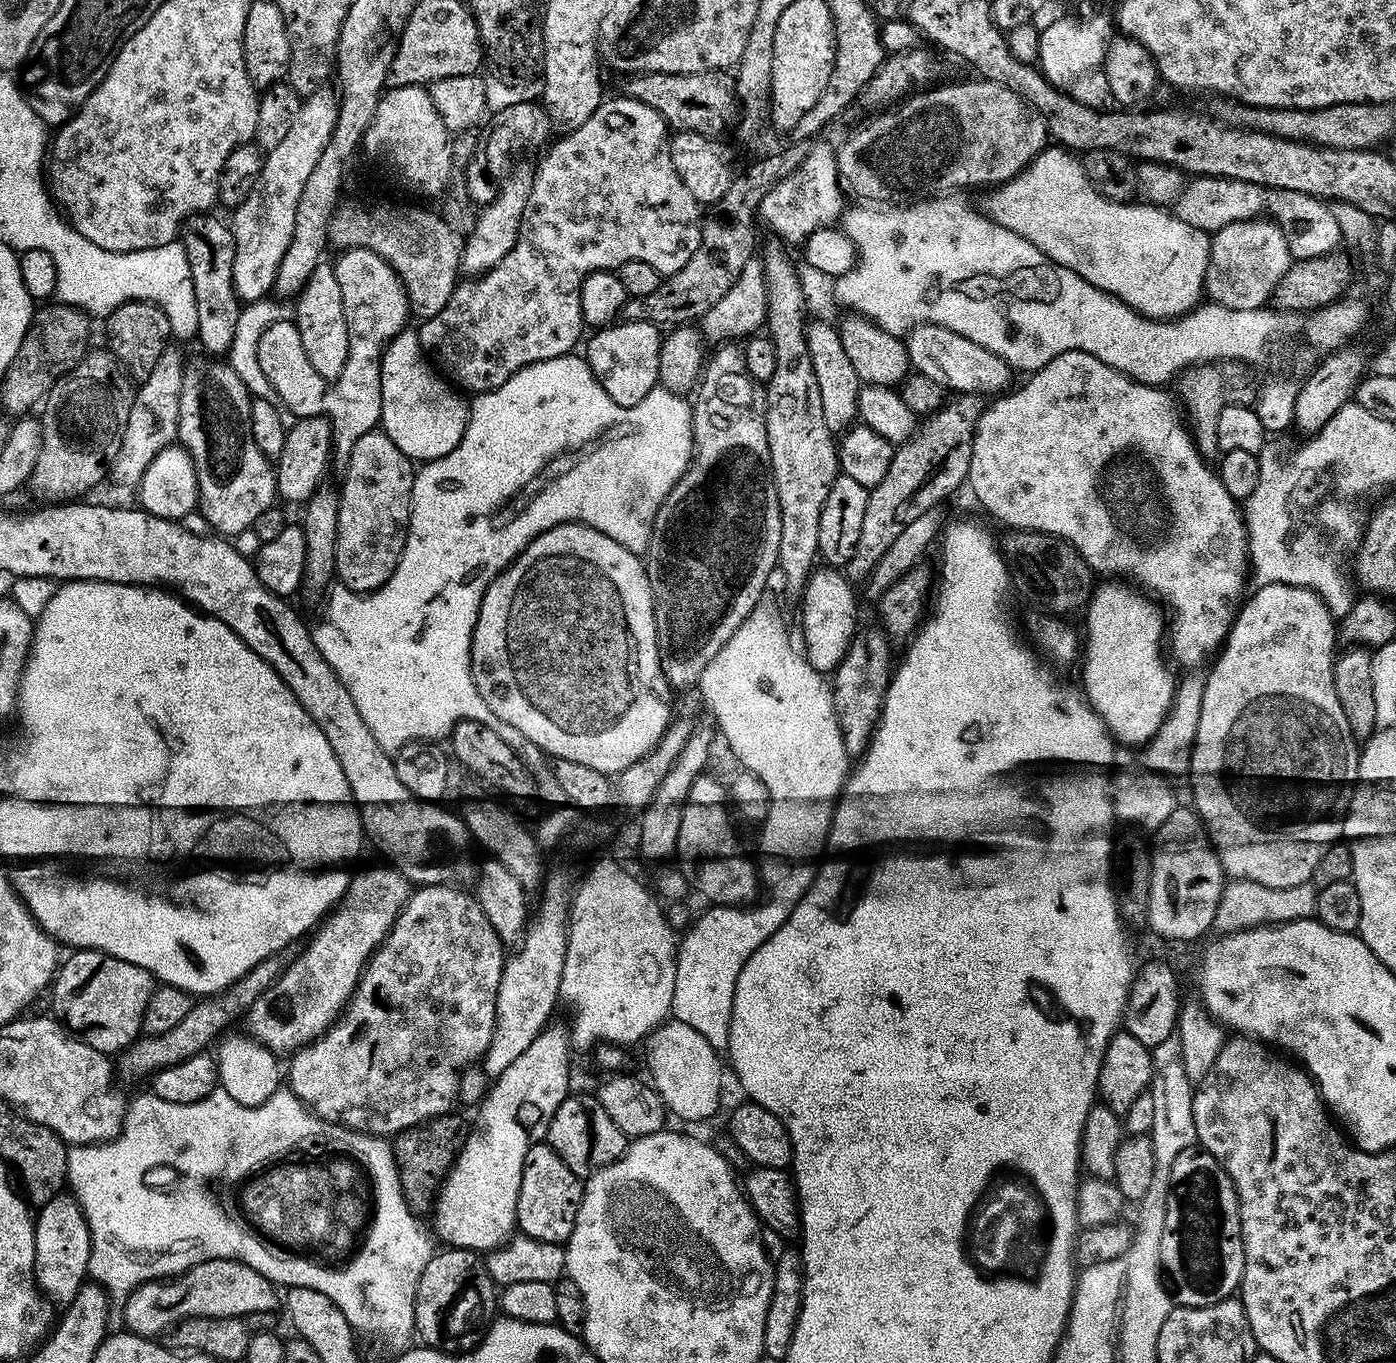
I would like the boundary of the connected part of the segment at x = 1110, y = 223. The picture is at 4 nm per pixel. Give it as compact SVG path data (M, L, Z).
M1084 151L1086 152L1082 153L1081 156L1058 157L1056 168L1040 168L1037 170L1036 176L1021 174L1015 180L1010 180L999 185L995 189L996 196L1000 199L1001 214L999 213L999 215L1006 221L1008 227L1012 228L1018 235L1029 240L1034 246L1038 246L1038 250L1042 250L1042 254L1046 254L1046 258L1050 258L1052 263L1062 266L1074 274L1078 274L1078 278L1090 282L1090 286L1094 286L1114 298L1118 298L1123 304L1130 306L1138 314L1148 316L1152 320L1175 320L1178 316L1185 316L1185 314L1192 311L1194 306L1201 303L1202 297L1205 295L1204 275L1208 269L1209 233L1203 232L1201 229L1196 229L1175 211L1172 211L1173 213L1167 212L1166 209L1159 208L1156 204L1127 204L1124 200L1115 200L1114 197L1107 196L1104 193L1104 183L1110 178L1113 179L1113 165L1109 161L1107 164L1100 157L1103 155L1097 154L1095 151Z

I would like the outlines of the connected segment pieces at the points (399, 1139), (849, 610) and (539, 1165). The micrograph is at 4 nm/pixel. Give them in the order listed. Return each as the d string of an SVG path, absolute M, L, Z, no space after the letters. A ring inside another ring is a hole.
M456 1115L439 1116L419 1128L409 1128L395 1137L396 1173L401 1182L401 1192L412 1213L433 1211L440 1185L444 1183L444 1177L448 1175L456 1160L456 1154L462 1147L466 1124L464 1128L463 1118Z
M832 566L817 567L812 575L808 577L808 584L802 593L802 599L804 599L804 628L802 628L802 635L804 638L804 652L816 671L825 674L835 673L847 654L853 637L858 632L858 626L856 626L856 596L852 593L851 587L853 588L853 585L843 571Z
M547 1142L532 1145L524 1159L524 1169L516 1203L516 1223L523 1235L550 1242L564 1244L574 1230L580 1203L584 1197L584 1180L558 1158L558 1154Z

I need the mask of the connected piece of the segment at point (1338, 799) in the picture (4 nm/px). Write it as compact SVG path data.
M1261 584L1255 591L1241 603L1227 641L1215 657L1216 665L1202 685L1202 710L1198 714L1198 734L1192 747L1190 781L1192 796L1196 799L1195 811L1204 821L1225 873L1233 880L1249 880L1271 888L1293 888L1311 881L1318 858L1341 839L1341 825L1357 784L1361 749L1352 737L1350 722L1346 722L1346 714L1342 714L1342 702L1338 702L1338 690L1334 688L1332 665L1338 655L1338 624L1325 597L1309 588L1295 588L1289 584Z

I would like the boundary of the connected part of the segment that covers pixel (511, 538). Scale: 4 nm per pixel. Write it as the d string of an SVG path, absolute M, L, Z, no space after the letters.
M569 354L550 358L542 362L534 362L522 370L518 370L502 386L489 392L473 395L468 410L468 425L462 434L462 442L437 460L427 461L424 468L415 473L412 478L412 511L408 526L408 536L404 552L393 576L376 592L360 595L351 592L343 586L336 586L327 593L323 601L324 609L320 612L320 621L316 628L311 629L314 642L330 662L330 666L338 674L340 681L350 690L350 698L354 698L354 706L358 706L358 714L362 714L362 722L370 726L370 734L390 754L395 754L408 743L416 741L440 742L448 738L455 728L455 724L462 719L480 722L498 733L507 729L507 724L486 706L486 698L478 694L478 686L474 686L472 677L472 628L480 617L480 603L484 592L490 586L495 576L509 568L520 556L521 550L526 547L538 534L550 530L559 524L585 524L588 528L598 530L614 542L626 546L632 552L643 553L648 546L648 539L652 537L652 523L670 490L682 478L692 460L692 404L683 395L676 395L666 388L653 390L634 406L618 406L602 390L596 381L596 376L590 370L587 359L583 355Z

